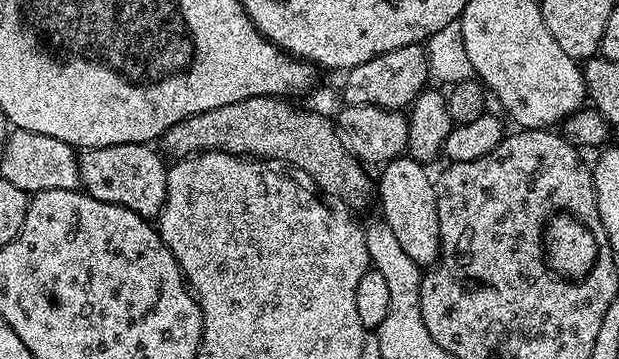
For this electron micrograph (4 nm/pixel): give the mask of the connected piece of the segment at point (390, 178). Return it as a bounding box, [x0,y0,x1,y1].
[378,157,440,269]

